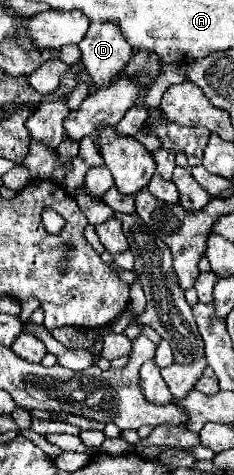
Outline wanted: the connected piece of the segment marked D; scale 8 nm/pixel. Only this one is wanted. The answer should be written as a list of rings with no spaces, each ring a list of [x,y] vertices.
[[[110,22],[90,24],[78,46],[82,50],[82,64],[90,76],[92,90],[108,86],[132,58],[132,46],[124,40],[120,28]]]

